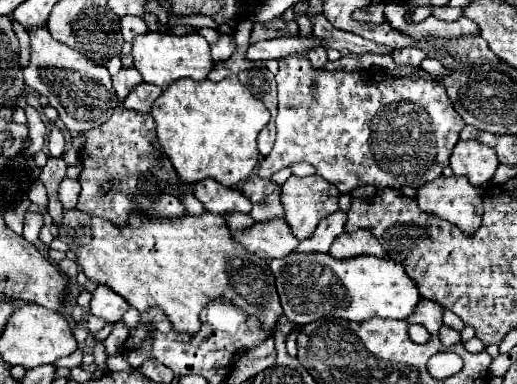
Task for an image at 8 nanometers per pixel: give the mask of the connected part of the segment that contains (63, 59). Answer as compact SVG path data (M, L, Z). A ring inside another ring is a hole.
M45 25L27 29L27 33L31 37L31 59L29 65L23 69L25 83L39 95L45 95L49 99L49 105L57 109L69 131L83 133L103 125L103 121L111 117L113 109L119 107L107 69L89 61L75 49L69 49L67 45L55 41Z

